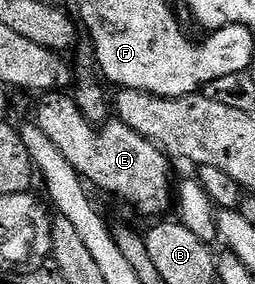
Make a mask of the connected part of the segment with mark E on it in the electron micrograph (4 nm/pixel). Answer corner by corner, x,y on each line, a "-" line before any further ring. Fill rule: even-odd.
49,91
42,97
45,98
37,105
41,128
90,186
98,185
122,197
143,216
153,217
149,219
160,218
174,208
175,181
173,185
171,161
155,142
148,141
119,119
110,119
100,127
92,125
68,92

